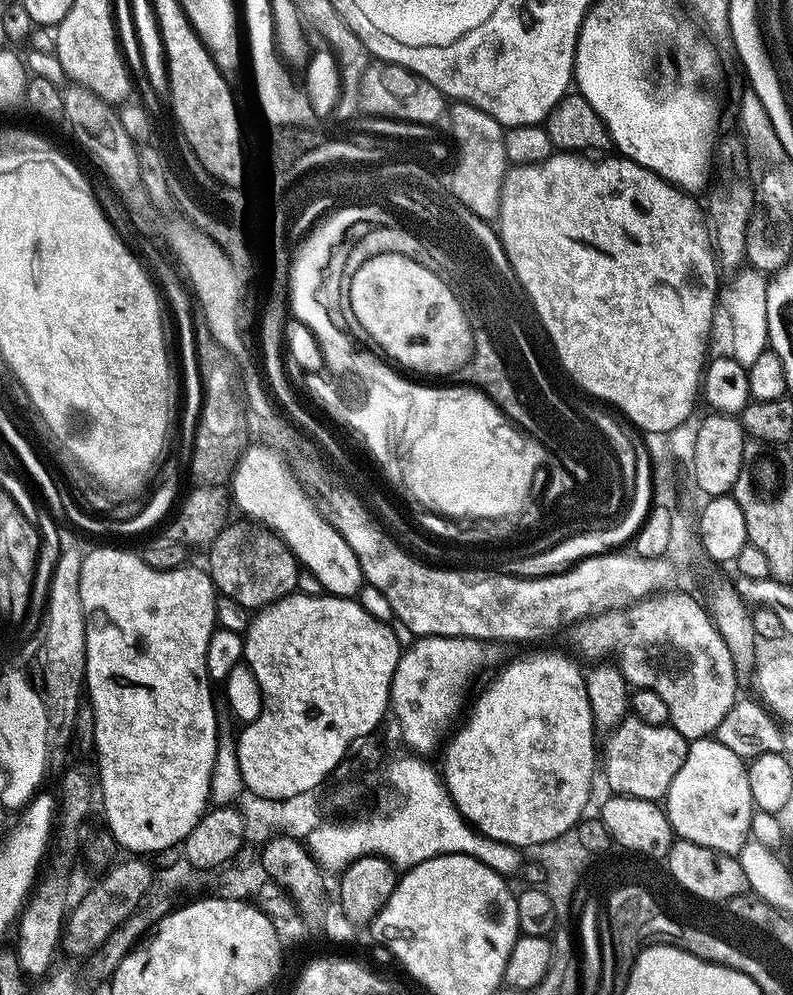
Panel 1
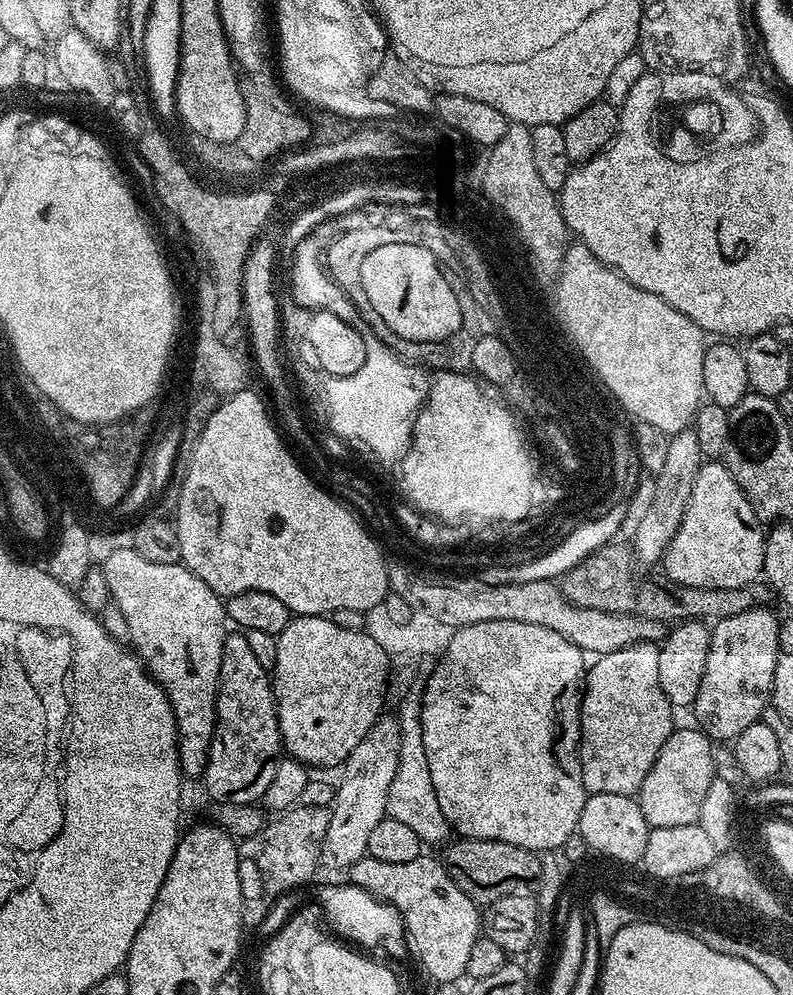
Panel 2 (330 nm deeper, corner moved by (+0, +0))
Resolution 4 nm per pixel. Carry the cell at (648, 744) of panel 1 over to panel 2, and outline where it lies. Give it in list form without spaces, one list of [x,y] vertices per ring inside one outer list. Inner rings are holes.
[[[628,642],[613,647],[586,672],[586,691],[582,705],[582,763],[584,787],[589,793],[605,792],[635,797],[648,777],[653,775],[664,743],[672,739],[674,725],[672,703],[666,698],[660,681],[661,649],[652,644]]]

